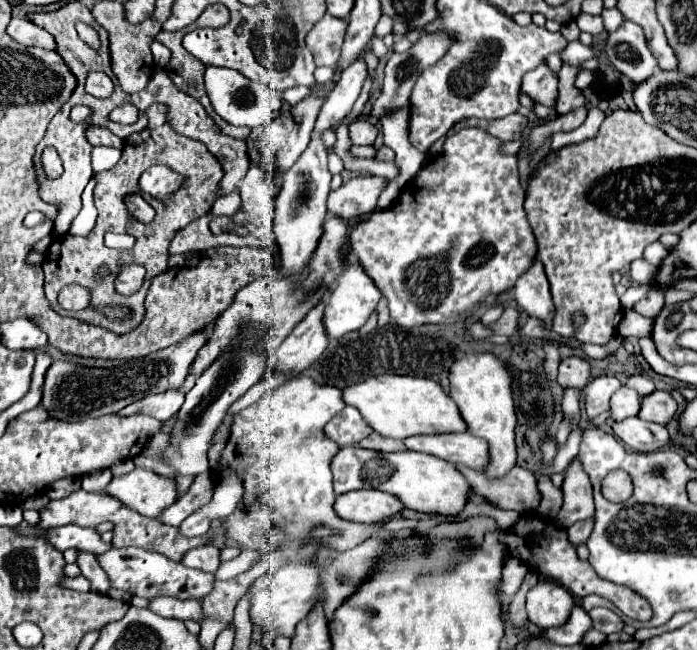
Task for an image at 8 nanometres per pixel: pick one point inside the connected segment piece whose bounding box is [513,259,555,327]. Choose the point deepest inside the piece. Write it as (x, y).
(532, 294)

